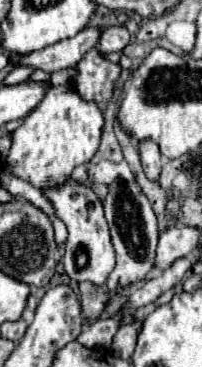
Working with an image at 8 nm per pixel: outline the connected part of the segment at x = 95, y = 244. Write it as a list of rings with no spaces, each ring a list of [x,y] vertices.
[[[73,179],[59,189],[45,191],[45,195],[51,199],[57,217],[67,225],[67,231],[69,231],[69,237],[65,243],[65,257],[63,257],[65,273],[79,283],[89,281],[97,287],[105,285],[107,275],[115,267],[115,253],[109,239],[109,227],[103,215],[101,201],[97,199],[91,187],[85,187]]]

